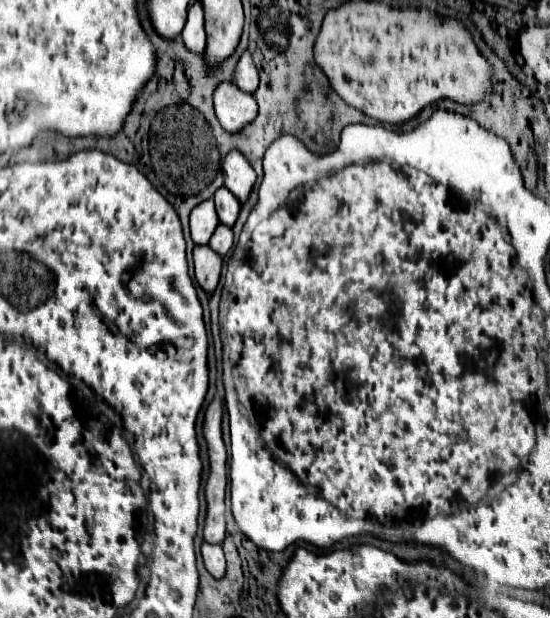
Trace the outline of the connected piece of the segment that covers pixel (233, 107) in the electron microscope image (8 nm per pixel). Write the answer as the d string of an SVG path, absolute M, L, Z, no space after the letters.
M223 82L215 90L215 116L229 134L241 132L257 116L253 94L241 92L233 82Z

